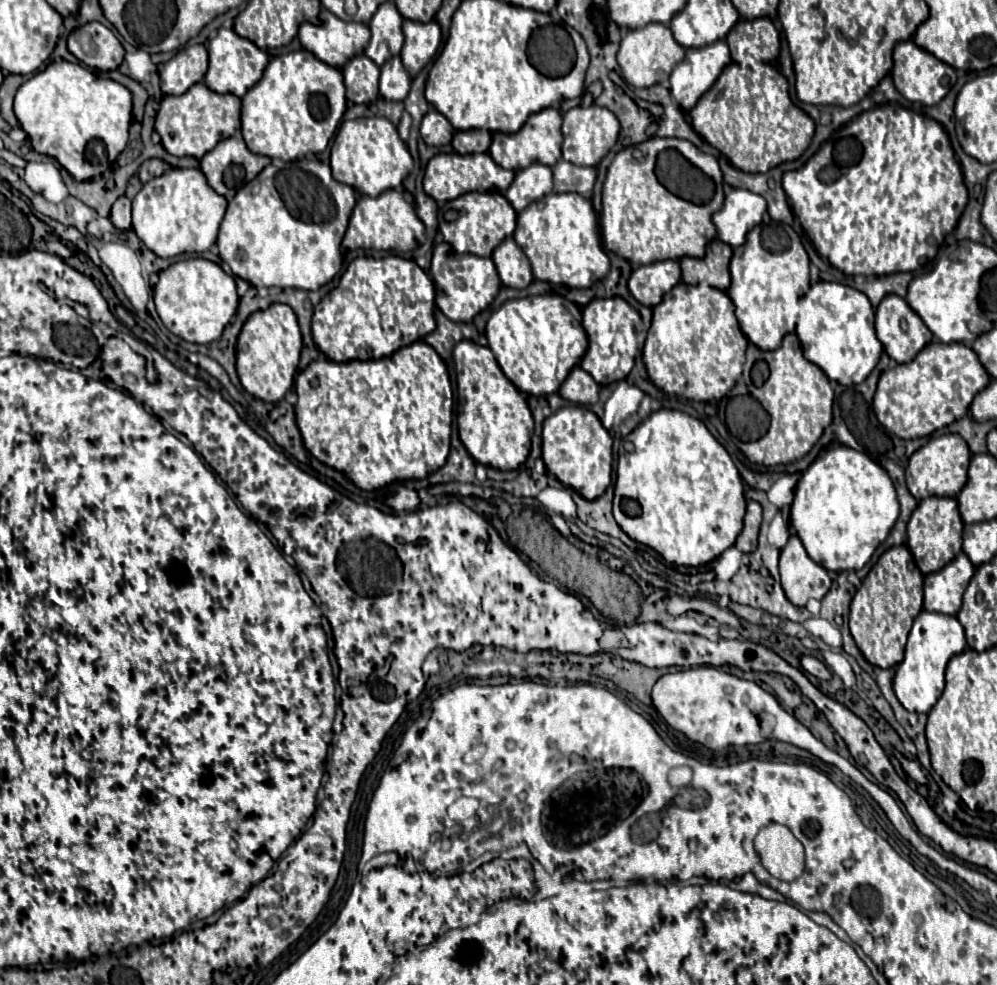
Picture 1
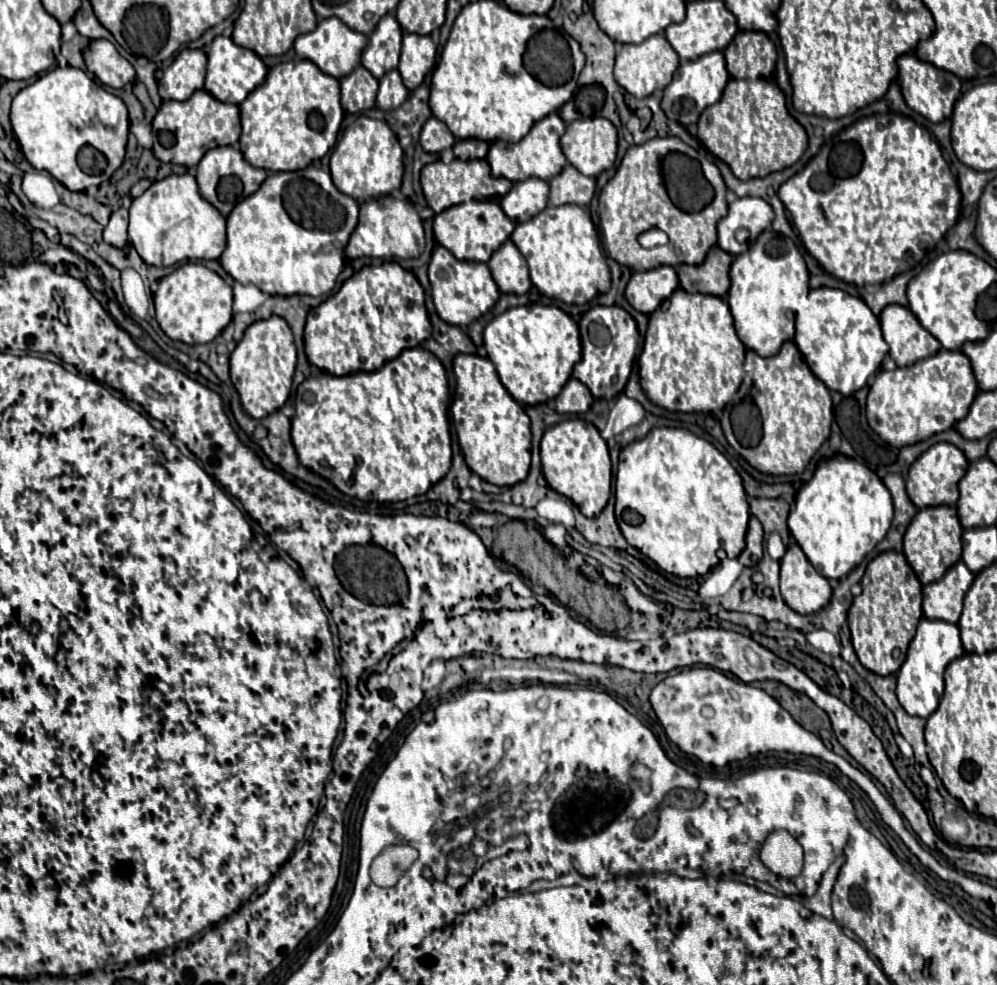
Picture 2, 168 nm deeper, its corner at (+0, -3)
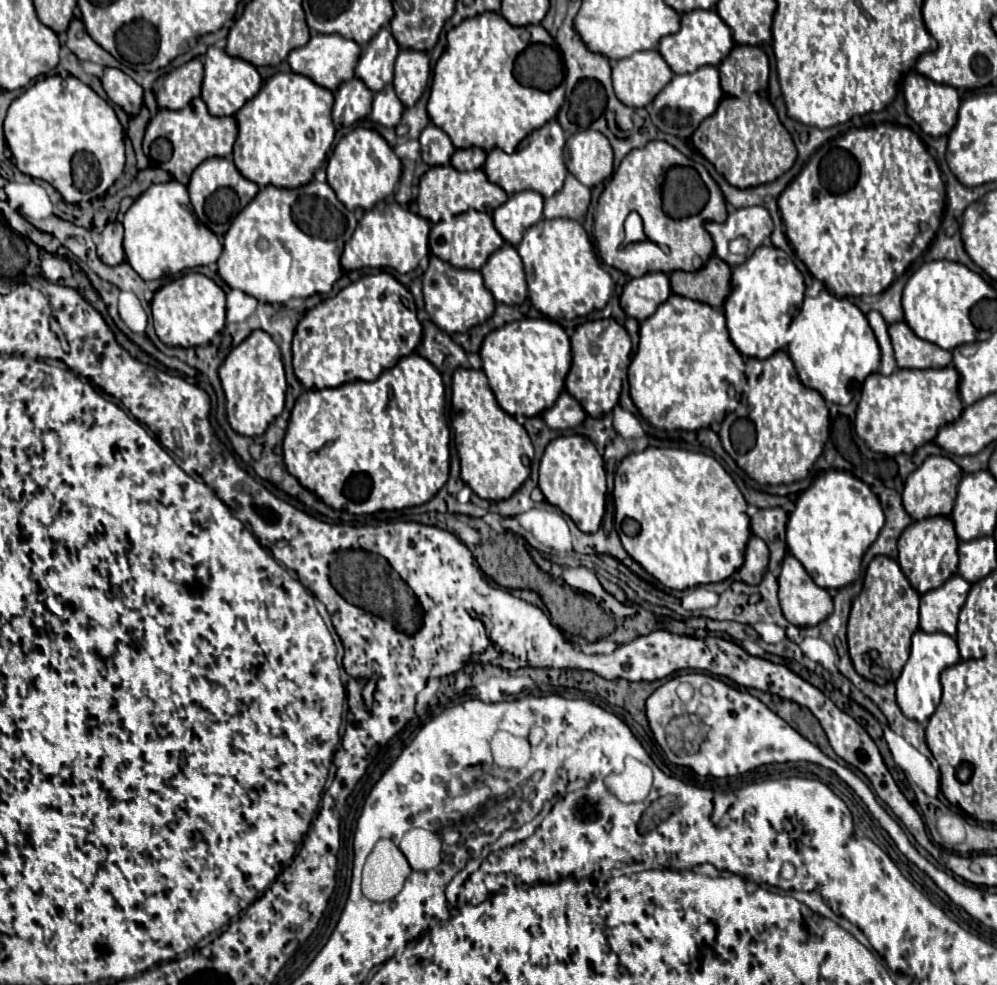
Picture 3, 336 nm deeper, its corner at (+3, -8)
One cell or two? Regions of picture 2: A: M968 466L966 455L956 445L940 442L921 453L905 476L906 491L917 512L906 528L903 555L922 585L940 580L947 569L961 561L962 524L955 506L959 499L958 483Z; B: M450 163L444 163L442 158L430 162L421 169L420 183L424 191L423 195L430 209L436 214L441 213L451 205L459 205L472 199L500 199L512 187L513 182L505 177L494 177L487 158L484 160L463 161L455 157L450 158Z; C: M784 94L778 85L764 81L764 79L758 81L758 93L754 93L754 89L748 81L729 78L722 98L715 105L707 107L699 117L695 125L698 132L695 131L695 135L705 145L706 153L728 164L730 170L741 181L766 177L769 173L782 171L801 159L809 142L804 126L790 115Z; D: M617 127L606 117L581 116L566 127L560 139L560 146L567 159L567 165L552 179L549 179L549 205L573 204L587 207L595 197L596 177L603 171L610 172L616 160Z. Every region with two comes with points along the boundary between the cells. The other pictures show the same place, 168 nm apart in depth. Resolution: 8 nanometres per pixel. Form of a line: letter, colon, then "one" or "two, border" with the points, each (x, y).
A: two, border (954, 506), (937, 504), (924, 506), (917, 510)
B: one
C: one
D: two, border (567, 164), (571, 164), (582, 173), (595, 178)

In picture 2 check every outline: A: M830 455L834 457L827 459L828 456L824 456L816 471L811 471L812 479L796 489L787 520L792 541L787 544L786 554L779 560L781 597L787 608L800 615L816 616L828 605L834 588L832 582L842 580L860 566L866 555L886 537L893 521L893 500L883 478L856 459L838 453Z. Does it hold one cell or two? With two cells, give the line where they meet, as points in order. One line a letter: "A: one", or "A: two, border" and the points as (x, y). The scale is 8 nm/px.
A: two, border (792, 541), (801, 549), (807, 560), (821, 574), (832, 581)

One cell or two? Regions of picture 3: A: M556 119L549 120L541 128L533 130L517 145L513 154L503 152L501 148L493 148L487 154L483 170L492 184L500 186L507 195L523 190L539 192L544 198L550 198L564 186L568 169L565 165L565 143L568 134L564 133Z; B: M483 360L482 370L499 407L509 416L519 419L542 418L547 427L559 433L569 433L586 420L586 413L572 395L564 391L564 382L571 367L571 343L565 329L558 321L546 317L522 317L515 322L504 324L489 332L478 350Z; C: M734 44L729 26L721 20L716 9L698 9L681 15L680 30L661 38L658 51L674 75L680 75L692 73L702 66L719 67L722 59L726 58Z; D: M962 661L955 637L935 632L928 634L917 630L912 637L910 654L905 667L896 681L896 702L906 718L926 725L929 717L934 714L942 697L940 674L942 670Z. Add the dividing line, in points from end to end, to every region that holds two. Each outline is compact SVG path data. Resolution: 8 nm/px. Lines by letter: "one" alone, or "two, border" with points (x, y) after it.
A: one
B: two, border (563, 390), (552, 405), (540, 415), (541, 417)
C: one
D: one

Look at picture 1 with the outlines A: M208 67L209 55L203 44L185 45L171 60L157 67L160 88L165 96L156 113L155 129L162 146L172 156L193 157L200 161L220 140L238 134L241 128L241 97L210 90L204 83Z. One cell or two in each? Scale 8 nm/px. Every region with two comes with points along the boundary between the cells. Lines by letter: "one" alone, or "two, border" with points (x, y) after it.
A: two, border (203, 81), (197, 81), (179, 95), (167, 94), (165, 96)

